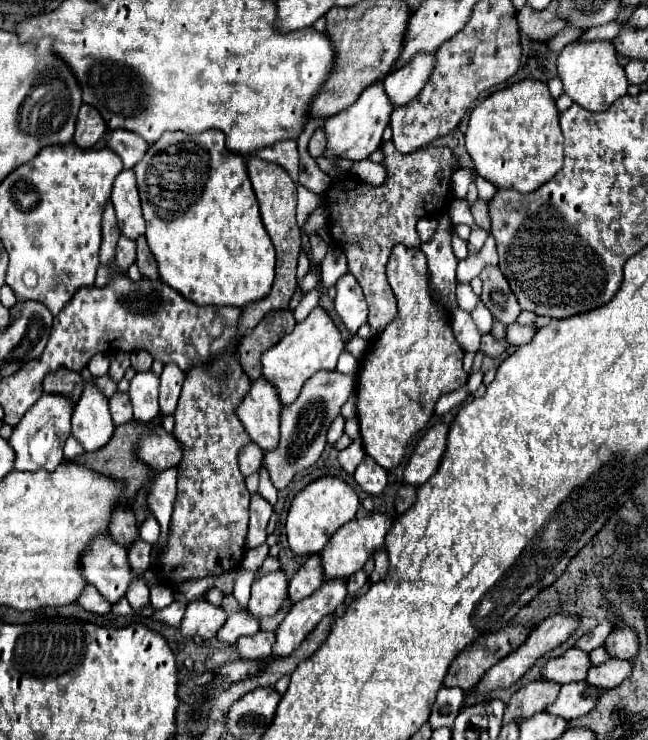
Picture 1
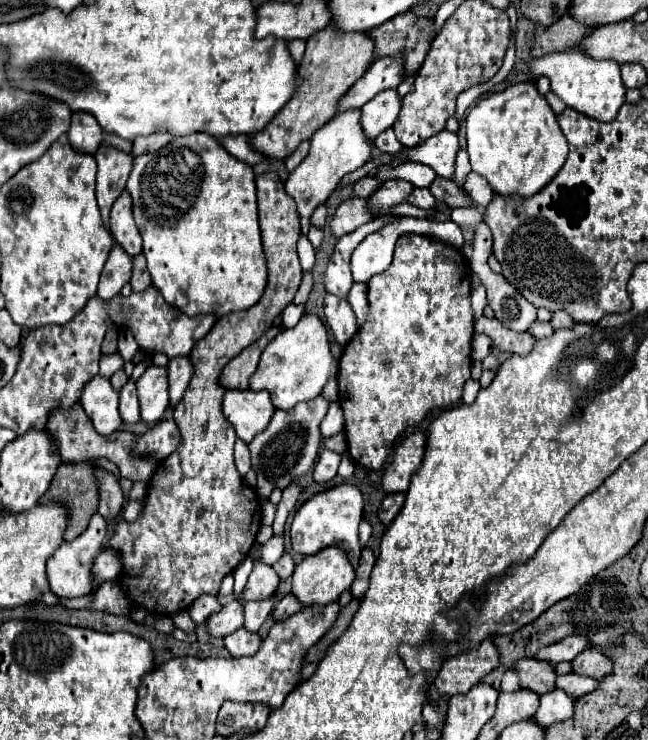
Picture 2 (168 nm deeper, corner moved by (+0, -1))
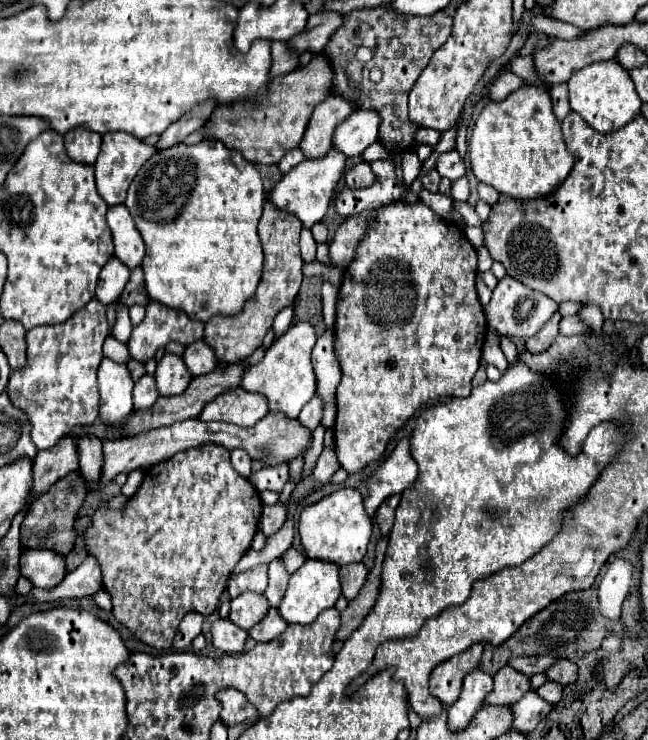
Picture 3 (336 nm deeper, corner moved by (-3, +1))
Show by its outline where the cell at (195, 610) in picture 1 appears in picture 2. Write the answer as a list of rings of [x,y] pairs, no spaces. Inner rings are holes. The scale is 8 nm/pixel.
[[[229,601],[223,605],[219,613],[213,613],[205,621],[205,629],[211,637],[223,637],[233,631],[237,631],[243,625],[243,607],[239,607],[239,601]]]

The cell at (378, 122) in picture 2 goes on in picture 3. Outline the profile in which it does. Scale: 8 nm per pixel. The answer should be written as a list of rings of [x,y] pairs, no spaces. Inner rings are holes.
[[[356,111],[348,115],[332,135],[332,147],[344,157],[362,155],[362,151],[378,141],[380,117],[376,111]]]

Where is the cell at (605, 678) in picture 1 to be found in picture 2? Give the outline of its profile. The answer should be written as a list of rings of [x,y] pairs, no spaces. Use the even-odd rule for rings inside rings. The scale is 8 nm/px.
[[[565,673],[565,675],[557,675],[555,679],[555,685],[557,689],[565,689],[569,695],[575,695],[577,697],[583,697],[591,691],[595,691],[599,687],[601,679],[593,679],[593,677],[585,677],[585,675],[577,675],[577,673]]]

